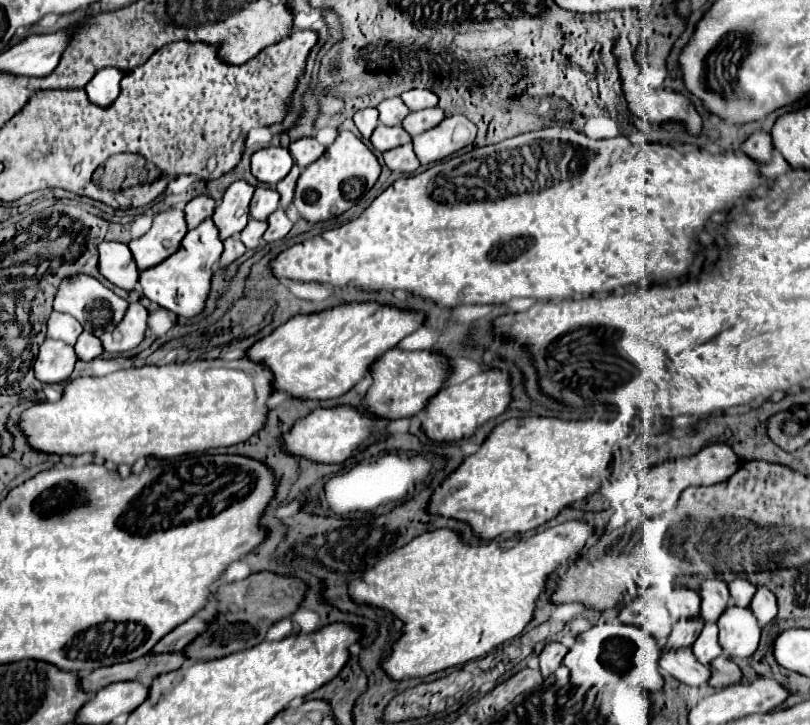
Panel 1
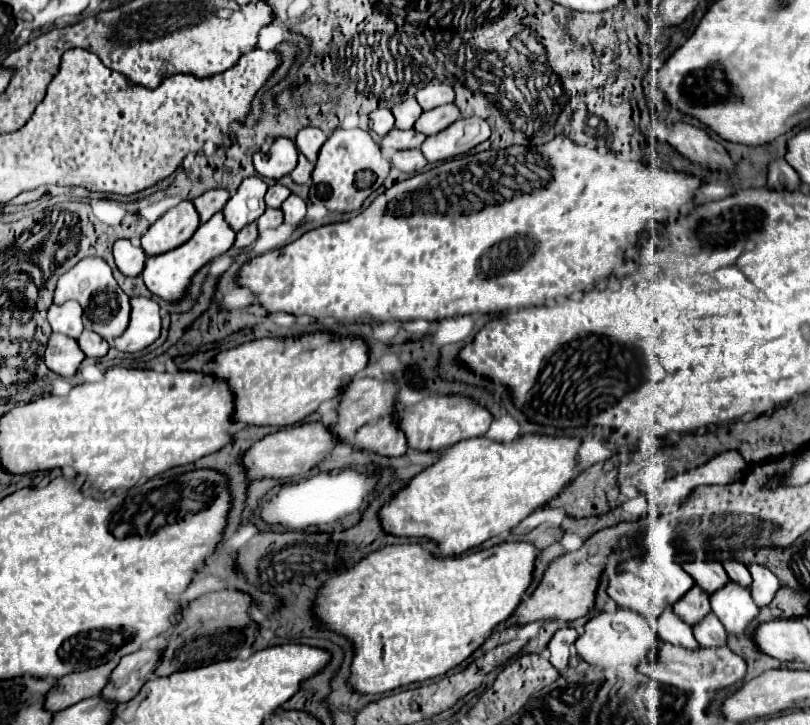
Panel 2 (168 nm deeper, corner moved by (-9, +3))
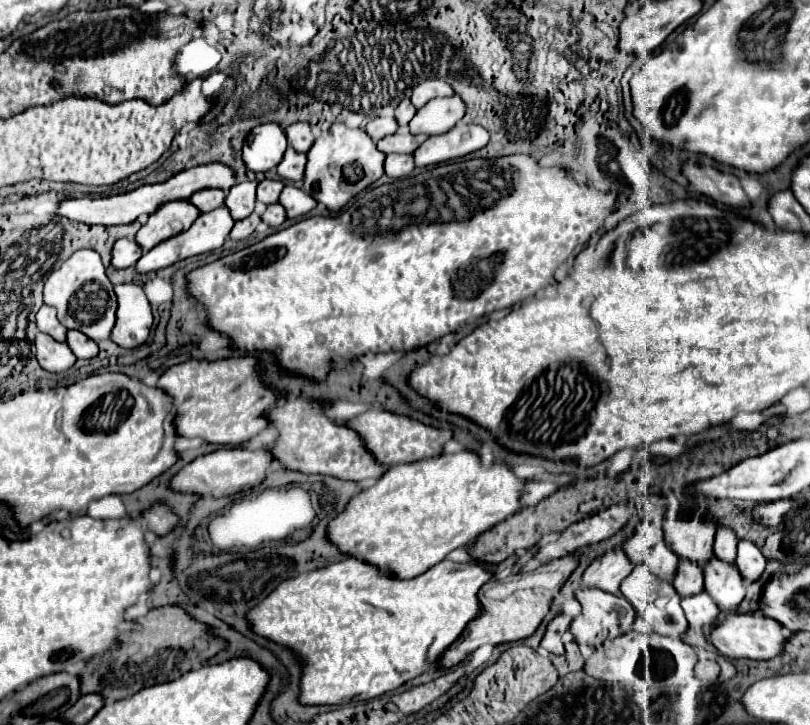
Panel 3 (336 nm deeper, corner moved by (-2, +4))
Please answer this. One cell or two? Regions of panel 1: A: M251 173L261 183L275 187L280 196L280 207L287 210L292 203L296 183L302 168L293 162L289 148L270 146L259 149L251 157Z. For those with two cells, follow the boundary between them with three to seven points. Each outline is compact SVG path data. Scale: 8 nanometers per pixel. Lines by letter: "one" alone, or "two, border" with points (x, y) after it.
A: two, border (294, 163), (288, 173), (275, 186)

